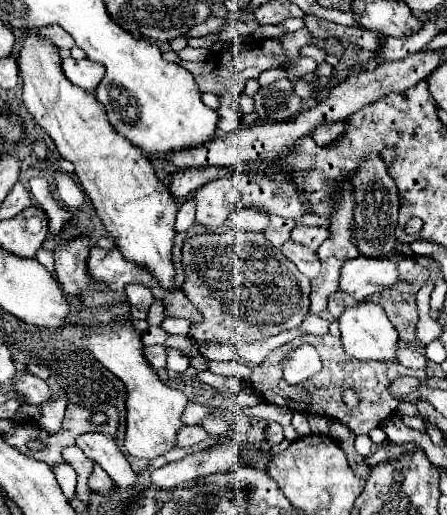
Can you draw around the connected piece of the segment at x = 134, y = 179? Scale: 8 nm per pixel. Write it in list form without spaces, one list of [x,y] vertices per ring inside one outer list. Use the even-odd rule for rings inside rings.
[[[30,32],[22,42],[18,62],[24,80],[22,100],[28,112],[54,140],[60,156],[76,166],[76,176],[106,226],[108,236],[114,238],[128,262],[148,270],[164,290],[174,292],[176,272],[172,246],[178,204],[156,178],[150,160],[140,148],[116,134],[94,94],[76,88],[60,72],[60,56],[54,44],[48,44]]]

